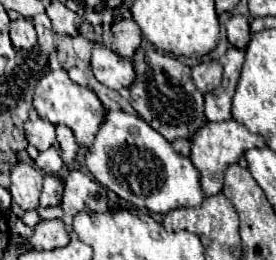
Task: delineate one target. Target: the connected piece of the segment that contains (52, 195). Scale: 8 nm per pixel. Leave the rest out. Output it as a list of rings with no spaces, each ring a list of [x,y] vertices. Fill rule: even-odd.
[[[46,175],[44,177],[44,189],[40,195],[40,207],[50,207],[50,205],[58,205],[64,193],[64,183],[60,177],[56,175]]]

